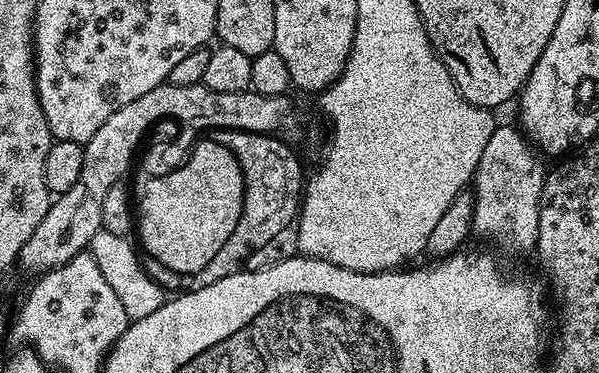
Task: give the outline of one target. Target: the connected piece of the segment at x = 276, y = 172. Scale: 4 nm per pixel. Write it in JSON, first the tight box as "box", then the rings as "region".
{"box":[194,160,304,290],"region":[[[301,160],[239,161],[239,163],[246,185],[240,220],[224,246],[216,251],[215,258],[196,275],[194,290],[210,287],[232,274],[241,272],[251,250],[268,243],[268,240],[282,231],[286,225],[294,225],[299,216],[298,204],[304,196],[304,176],[302,177],[304,165]]]}

